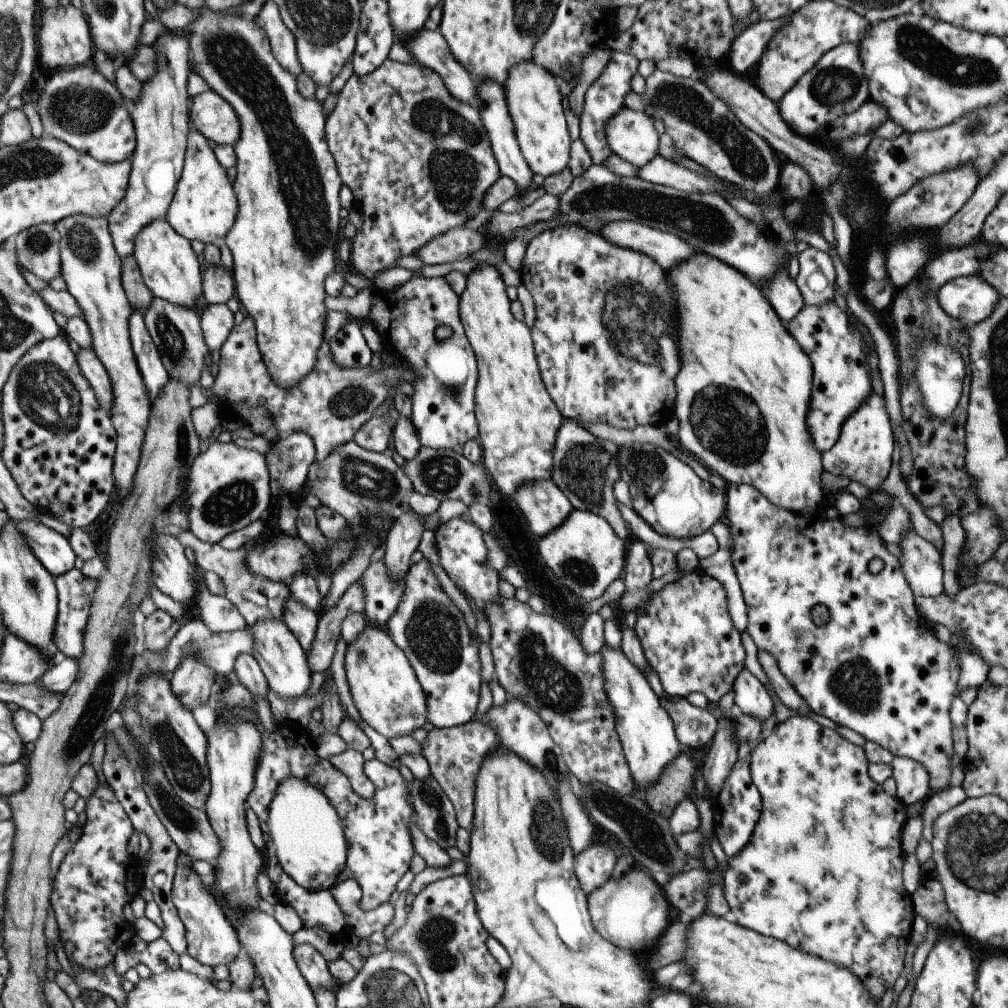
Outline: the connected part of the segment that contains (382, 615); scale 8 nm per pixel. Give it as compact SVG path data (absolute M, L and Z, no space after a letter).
M382 559L369 562L357 580L363 588L362 615L369 625L385 629L387 620L399 606L399 600L403 600L403 579L391 580Z

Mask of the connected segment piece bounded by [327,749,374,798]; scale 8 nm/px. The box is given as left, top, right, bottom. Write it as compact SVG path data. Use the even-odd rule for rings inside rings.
M346 749L327 760L347 778L354 794L362 798L370 798L373 795L373 784L365 778L363 772L364 760L361 753Z

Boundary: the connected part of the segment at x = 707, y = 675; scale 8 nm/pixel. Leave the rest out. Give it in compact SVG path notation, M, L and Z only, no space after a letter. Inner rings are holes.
M698 569L685 572L658 592L652 592L645 608L637 610L636 617L632 630L641 644L647 664L657 674L666 695L685 699L691 692L698 692L708 702L719 703L723 694L731 690L735 676L744 668L744 650L740 642L741 631L731 623L725 590L717 580Z

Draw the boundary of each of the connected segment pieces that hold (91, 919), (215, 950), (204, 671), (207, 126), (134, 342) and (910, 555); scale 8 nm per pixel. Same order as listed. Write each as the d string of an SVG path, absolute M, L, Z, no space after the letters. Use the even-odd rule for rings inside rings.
M97 782L95 792L85 800L85 824L81 827L81 835L69 848L65 858L61 860L57 874L53 876L50 895L50 908L55 915L59 929L59 944L67 956L67 960L83 970L99 970L112 962L117 949L124 947L119 940L122 928L115 922L122 918L121 908L139 896L143 885L143 869L137 856L127 853L127 841L132 834L133 826L123 812L123 808L115 800L113 792L107 786Z
M179 852L170 889L171 902L184 927L186 954L209 969L218 964L228 965L241 950L237 934L228 920L225 920L221 908L213 902L213 896L207 892L201 878L191 869L191 866L191 859Z
M185 654L171 672L169 685L173 696L191 711L205 704L214 692L215 676L216 673L207 664L199 662L195 654Z
M211 89L191 97L192 127L217 145L231 145L239 138L239 118L231 106Z
M140 310L131 311L128 316L128 335L151 404L167 382L168 372L160 361L157 347L147 332Z
M913 529L905 532L899 548L899 567L912 596L940 596L943 593L941 554Z

